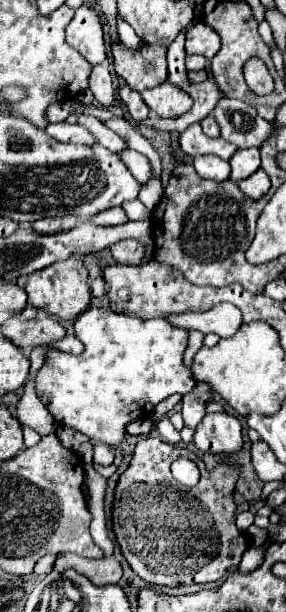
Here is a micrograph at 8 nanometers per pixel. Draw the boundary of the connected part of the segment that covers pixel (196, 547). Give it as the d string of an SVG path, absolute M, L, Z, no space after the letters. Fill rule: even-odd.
M145 436L139 440L133 460L129 468L119 478L113 502L113 532L121 546L125 560L129 562L131 570L145 580L147 584L161 584L161 586L181 586L181 584L199 584L203 582L201 574L205 568L205 582L215 582L225 576L229 570L237 568L241 562L243 552L249 548L249 536L245 536L235 526L235 510L237 504L233 500L233 490L239 478L239 470L229 464L219 464L215 470L205 470L203 460L185 446L173 446L161 442L157 436ZM185 456L191 458L199 470L201 480L197 486L189 488L177 484L171 476L171 464L175 458Z

